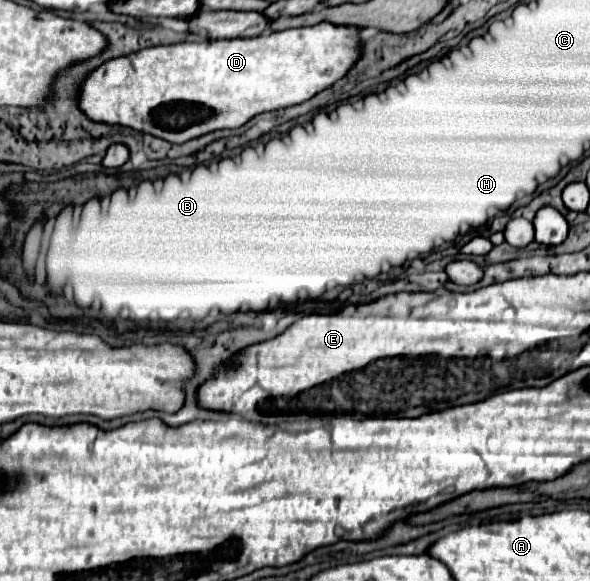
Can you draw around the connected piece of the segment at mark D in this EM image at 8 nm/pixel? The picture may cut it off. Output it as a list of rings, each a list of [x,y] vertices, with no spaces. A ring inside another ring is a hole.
[[[332,23],[233,39],[212,40],[201,31],[198,37],[206,39],[202,43],[182,41],[174,45],[158,45],[104,61],[82,81],[78,107],[94,123],[132,127],[170,143],[186,143],[218,129],[238,129],[260,113],[298,105],[330,87],[342,79],[354,65],[354,59],[358,59],[358,33],[360,31],[350,27],[334,27]]]

